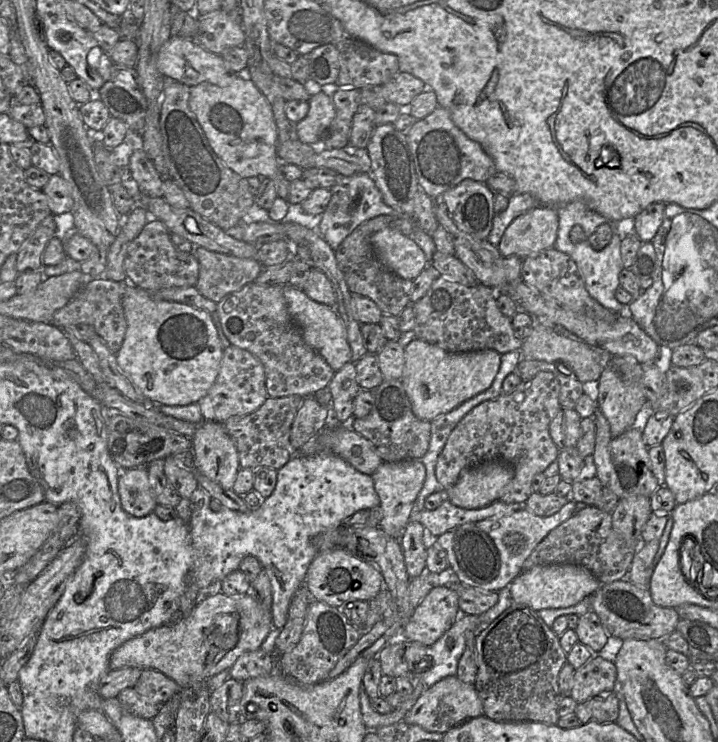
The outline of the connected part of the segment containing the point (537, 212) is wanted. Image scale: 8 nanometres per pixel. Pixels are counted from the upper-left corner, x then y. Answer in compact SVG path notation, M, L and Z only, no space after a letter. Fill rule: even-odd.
M540 205L516 217L504 231L497 246L502 256L518 256L524 259L534 253L553 248L559 227L557 207Z

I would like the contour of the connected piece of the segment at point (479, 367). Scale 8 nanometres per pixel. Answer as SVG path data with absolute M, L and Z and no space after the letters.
M416 338L405 347L405 365L401 381L414 415L421 420L432 421L487 390L499 371L500 363L501 354L492 349L451 353Z

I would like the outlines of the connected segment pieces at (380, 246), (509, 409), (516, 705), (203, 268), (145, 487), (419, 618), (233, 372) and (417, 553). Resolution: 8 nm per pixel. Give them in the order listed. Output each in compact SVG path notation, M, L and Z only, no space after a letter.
M390 226L374 233L371 244L380 262L404 279L413 281L428 265L418 244Z
M541 371L531 380L521 381L510 394L484 401L468 412L453 429L438 456L435 474L444 491L452 487L469 467L490 460L503 460L514 468L509 489L499 501L524 504L533 493L533 477L543 473L559 455L549 425L559 410L560 384L555 375Z
M513 602L490 625L475 637L477 664L474 687L483 703L483 715L500 722L543 722L556 724L560 718L558 709L563 698L558 685L558 676L566 663L567 654L561 647L559 637L538 612Z
M195 247L194 254L199 263L195 287L215 303L246 284L255 282L263 268L258 259L239 258L203 247Z
M145 466L122 470L118 493L123 510L134 517L152 513L158 504Z
M449 585L432 588L406 621L400 638L433 645L460 615L459 598Z
M230 345L224 348L220 370L214 384L197 403L204 420L223 423L230 417L254 412L267 398L265 370L261 361L247 350Z
M410 520L406 524L405 529L404 529L399 541L401 544L402 551L403 551L406 571L409 576L409 579L416 578L423 571L427 570L426 569L427 546L428 546L428 542L430 540L434 540L434 539L428 538L426 529L424 528L424 526L421 523Z

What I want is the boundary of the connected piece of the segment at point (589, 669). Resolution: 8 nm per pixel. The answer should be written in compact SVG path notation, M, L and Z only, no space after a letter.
M595 654L574 673L569 696L577 703L617 690L617 671L614 661Z

